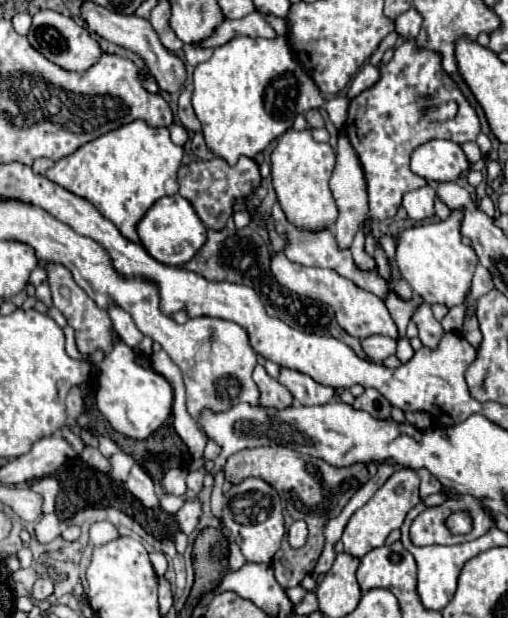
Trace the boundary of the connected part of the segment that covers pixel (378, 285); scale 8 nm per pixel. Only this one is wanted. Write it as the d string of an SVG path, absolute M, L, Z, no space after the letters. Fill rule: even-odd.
M274 204L274 208L272 208L272 218L276 220L278 232L284 234L286 240L288 240L288 246L286 246L286 250L284 250L284 254L286 254L288 260L298 262L298 264L302 264L302 266L330 268L330 270L338 272L340 276L352 280L358 288L376 294L380 300L386 300L386 292L388 292L388 282L386 282L386 278L382 278L380 272L366 272L366 270L358 268L358 266L354 264L352 256L350 256L350 250L338 250L336 240L334 240L334 236L332 236L330 230L320 230L320 232L312 232L312 234L310 234L310 232L304 232L304 230L294 228L294 226L286 220L286 216L284 216L284 212L282 212L282 208L280 208L278 204Z

